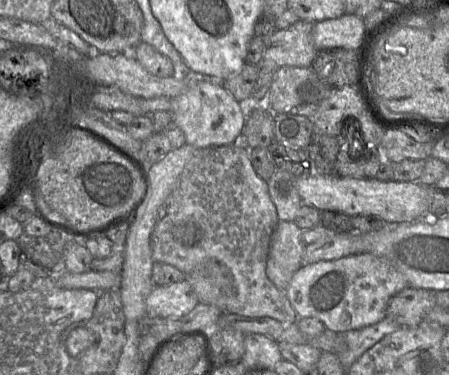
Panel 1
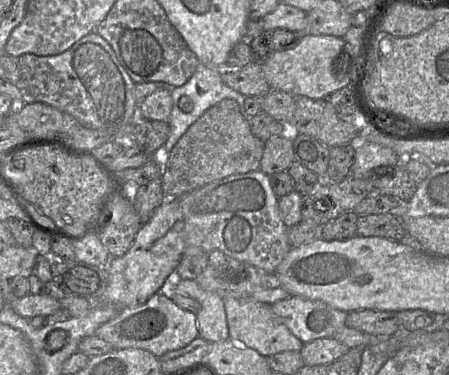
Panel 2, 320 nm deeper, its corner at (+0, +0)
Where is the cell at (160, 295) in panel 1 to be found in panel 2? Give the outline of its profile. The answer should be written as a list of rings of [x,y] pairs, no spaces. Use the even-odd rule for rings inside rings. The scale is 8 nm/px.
[[[156,293],[141,305],[121,309],[94,335],[110,343],[114,349],[139,348],[160,357],[188,345],[199,336],[199,332],[196,314],[179,307],[162,293]]]

